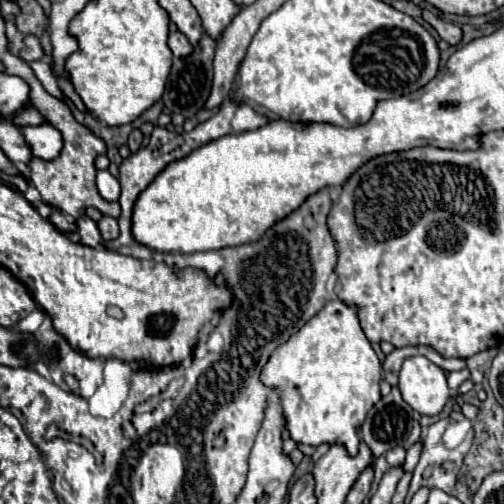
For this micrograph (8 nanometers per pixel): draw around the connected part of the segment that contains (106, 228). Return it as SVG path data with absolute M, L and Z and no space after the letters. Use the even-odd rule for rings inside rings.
M102 217L98 227L100 227L104 241L112 241L112 239L118 237L118 221L114 217Z

